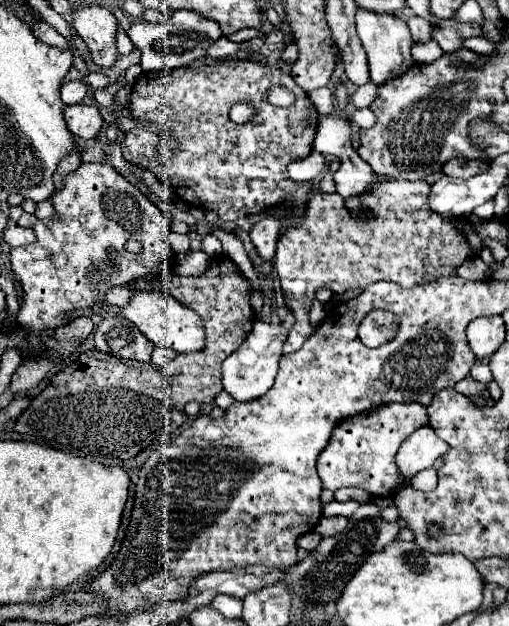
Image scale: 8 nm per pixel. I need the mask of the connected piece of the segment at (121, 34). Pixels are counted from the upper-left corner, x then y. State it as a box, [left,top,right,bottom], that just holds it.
[117,25,133,53]

